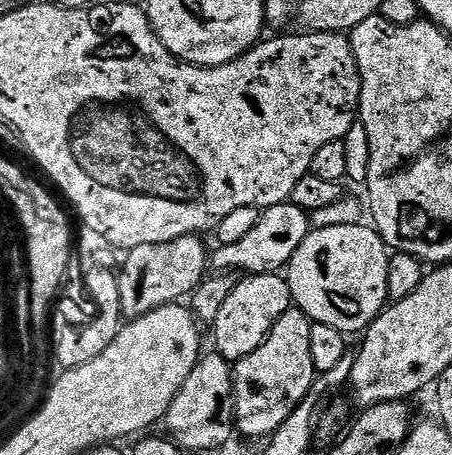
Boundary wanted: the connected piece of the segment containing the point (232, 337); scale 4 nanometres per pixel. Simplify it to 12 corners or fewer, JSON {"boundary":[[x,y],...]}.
{"boundary":[[243,275],[212,325],[237,362],[291,306],[285,275]]}

